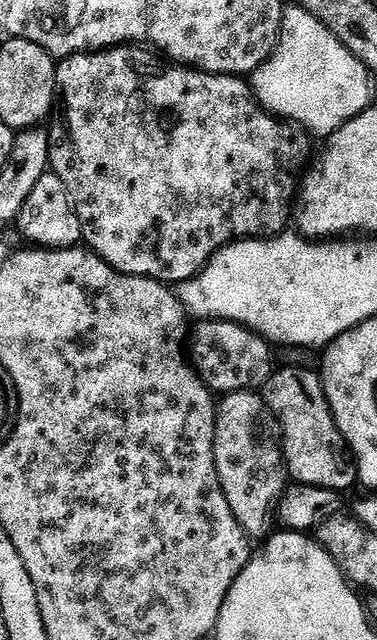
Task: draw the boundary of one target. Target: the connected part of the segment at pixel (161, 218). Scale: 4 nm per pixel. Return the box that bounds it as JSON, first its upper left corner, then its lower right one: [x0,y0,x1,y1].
[49,44,310,284]

